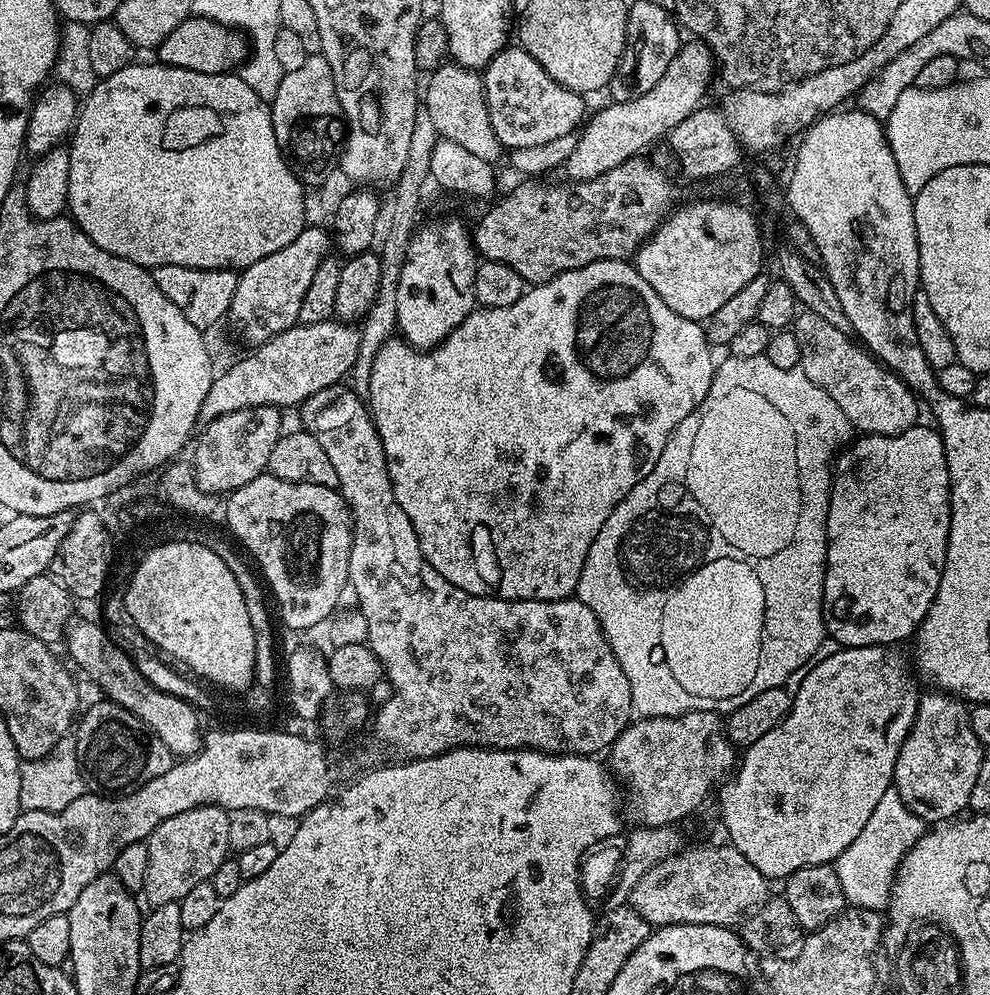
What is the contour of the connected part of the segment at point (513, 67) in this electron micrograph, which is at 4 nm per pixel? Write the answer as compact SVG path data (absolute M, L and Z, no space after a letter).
M504 47L483 69L482 75L490 126L494 126L494 134L505 149L542 146L553 138L571 136L585 119L585 97L554 82L524 48Z

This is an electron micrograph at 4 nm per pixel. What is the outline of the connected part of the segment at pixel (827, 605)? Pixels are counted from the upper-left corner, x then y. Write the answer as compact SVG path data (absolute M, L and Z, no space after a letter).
M917 426L897 436L861 435L853 439L837 455L832 468L832 493L828 503L828 561L824 567L824 627L827 635L837 640L837 645L845 648L882 644L896 646L913 635L921 622L928 617L930 606L938 594L938 582L946 562L946 546L950 534L952 517L952 480L948 477L948 463L944 453L944 443L935 427Z

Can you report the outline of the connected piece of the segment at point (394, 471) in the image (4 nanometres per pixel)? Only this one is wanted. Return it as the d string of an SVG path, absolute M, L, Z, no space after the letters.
M599 260L590 262L588 266L582 266L578 270L558 274L553 280L529 287L522 294L522 298L518 298L518 302L514 302L514 306L477 307L441 344L431 350L417 350L407 342L399 343L384 343L376 354L366 397L372 419L376 422L376 432L380 435L380 441L384 447L388 463L388 476L392 479L392 489L396 500L402 506L406 518L410 518L410 522L414 526L425 561L430 566L434 566L434 570L438 570L438 574L442 574L442 578L446 578L446 582L454 582L454 586L475 596L497 596L499 600L567 600L575 593L590 546L594 542L594 538L598 538L606 518L610 518L610 514L618 506L618 502L622 502L626 498L626 494L630 494L634 490L636 483L642 478L646 478L646 474L650 474L650 470L654 470L654 466L658 462L670 434L678 426L678 422L682 422L682 418L690 415L702 402L702 398L706 398L706 390L710 390L710 382L714 378L717 366L717 361L712 360L714 348L708 342L708 335L704 333L704 324L699 320L682 318L682 314L674 314L674 310L670 310L670 306L666 306L666 302L662 302L662 298L658 298L658 294L654 294L650 282L646 282L646 278L642 278L642 274L638 274L638 270L628 260Z

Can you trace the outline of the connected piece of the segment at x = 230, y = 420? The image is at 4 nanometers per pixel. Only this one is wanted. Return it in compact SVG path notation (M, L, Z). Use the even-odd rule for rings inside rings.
M254 406L222 414L216 420L207 421L195 437L196 449L190 456L193 476L204 492L227 494L254 482L265 475L271 451L280 440L281 409L270 406Z

